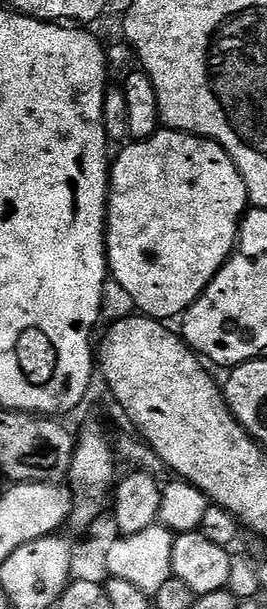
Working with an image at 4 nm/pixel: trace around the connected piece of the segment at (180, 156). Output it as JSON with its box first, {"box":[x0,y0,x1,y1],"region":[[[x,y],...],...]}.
{"box":[106,127,248,322],"region":[[[169,127],[159,128],[148,139],[134,141],[127,144],[122,154],[112,161],[110,171],[110,195],[106,206],[106,259],[109,272],[118,280],[118,285],[134,300],[134,305],[139,314],[153,317],[155,321],[169,322],[169,317],[181,318],[189,309],[190,304],[202,296],[202,292],[210,285],[210,281],[222,269],[222,266],[230,260],[231,253],[236,248],[238,230],[242,224],[242,218],[248,212],[248,198],[246,196],[246,184],[236,167],[236,163],[224,151],[224,147],[216,141],[210,141],[206,137],[197,137],[194,133],[182,133],[179,129]]]}

